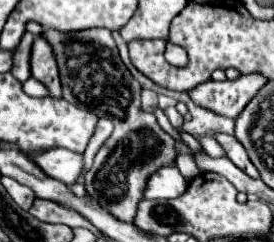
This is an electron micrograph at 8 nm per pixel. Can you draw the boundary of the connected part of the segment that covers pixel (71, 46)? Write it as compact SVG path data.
M45 30L43 38L53 46L59 64L63 98L115 124L111 138L95 156L93 168L85 174L87 194L117 220L133 224L147 180L163 166L173 166L177 158L173 138L159 126L153 114L141 110L141 86L119 58L109 30L83 30L81 34L59 34Z

